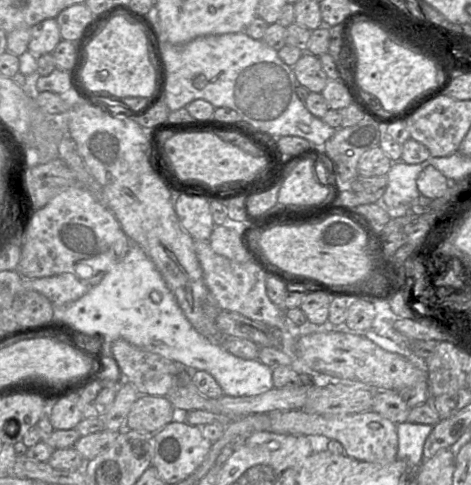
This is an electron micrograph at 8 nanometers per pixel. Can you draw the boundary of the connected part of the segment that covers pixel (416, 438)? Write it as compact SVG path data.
M415 423L396 424L398 436L397 459L405 461L410 469L416 469L423 461L423 446L433 426Z

